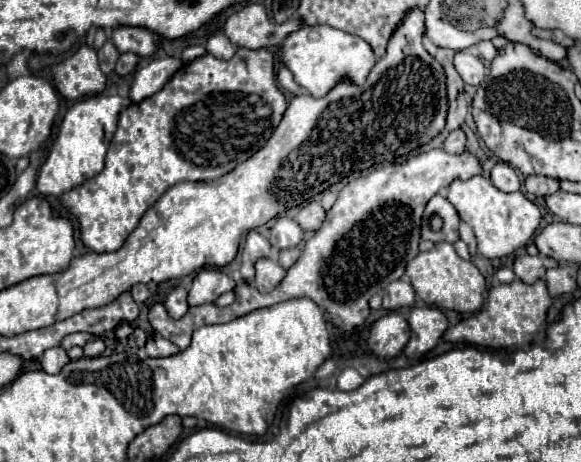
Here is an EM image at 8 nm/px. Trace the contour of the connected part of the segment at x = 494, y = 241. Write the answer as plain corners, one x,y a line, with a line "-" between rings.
482,175
466,181
455,180
449,186
447,200
455,206
461,220
465,220
477,236
479,252
485,258
503,258
523,248
541,222
539,208
521,192
504,193

